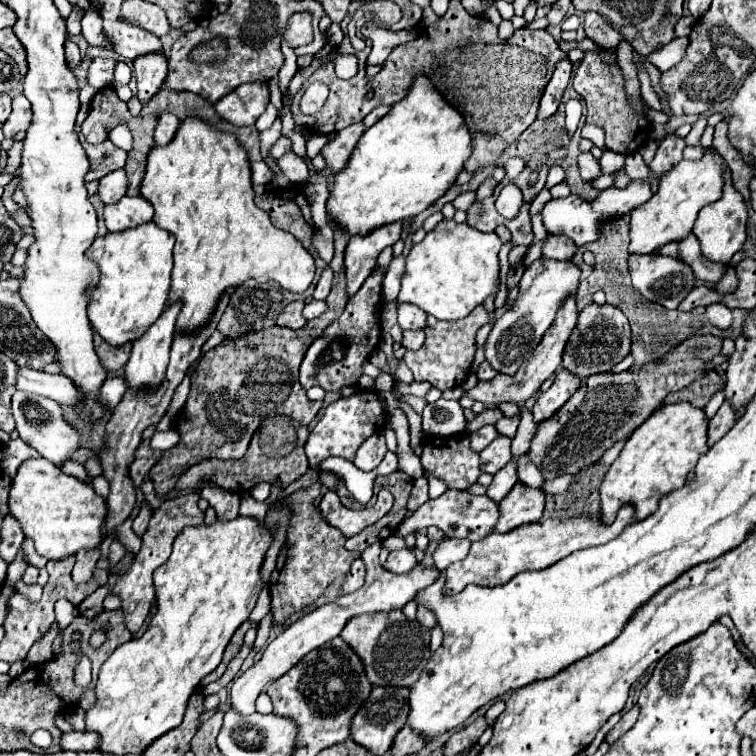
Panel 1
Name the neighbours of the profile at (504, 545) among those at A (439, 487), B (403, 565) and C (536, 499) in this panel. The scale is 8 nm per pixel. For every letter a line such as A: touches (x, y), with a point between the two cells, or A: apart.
A: apart
B: apart
C: touches (516, 528)

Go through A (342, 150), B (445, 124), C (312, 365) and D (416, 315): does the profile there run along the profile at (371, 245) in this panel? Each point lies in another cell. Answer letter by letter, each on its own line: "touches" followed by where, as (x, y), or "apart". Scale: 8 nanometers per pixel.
A: apart
B: touches (377, 228)
C: touches (362, 283)
D: apart

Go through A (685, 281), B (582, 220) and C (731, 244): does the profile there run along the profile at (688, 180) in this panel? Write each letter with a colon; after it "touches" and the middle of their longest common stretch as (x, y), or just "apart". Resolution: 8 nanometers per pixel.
A: touches (641, 254)
B: touches (641, 204)
C: touches (710, 202)

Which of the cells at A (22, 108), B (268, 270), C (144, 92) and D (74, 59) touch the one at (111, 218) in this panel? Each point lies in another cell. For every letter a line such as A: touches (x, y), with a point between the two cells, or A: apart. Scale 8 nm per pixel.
A: apart
B: touches (150, 204)
C: apart
D: apart

